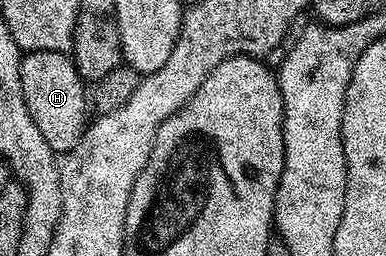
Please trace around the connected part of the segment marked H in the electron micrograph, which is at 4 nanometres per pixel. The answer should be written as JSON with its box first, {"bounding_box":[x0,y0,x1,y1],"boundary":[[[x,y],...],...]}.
{"bounding_box":[19,51,89,153],"boundary":[[[28,51],[19,61],[19,80],[29,117],[41,129],[41,137],[56,153],[73,150],[89,126],[89,91],[83,88],[85,80],[79,76],[74,58],[61,51]]]}

